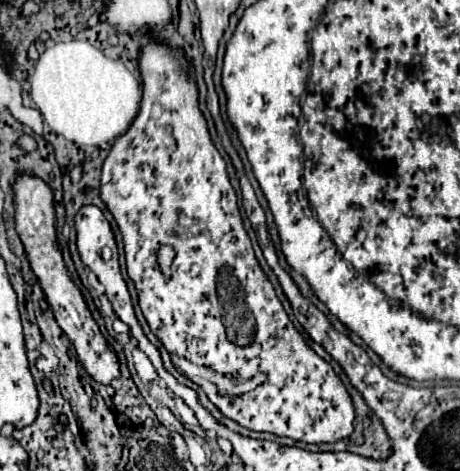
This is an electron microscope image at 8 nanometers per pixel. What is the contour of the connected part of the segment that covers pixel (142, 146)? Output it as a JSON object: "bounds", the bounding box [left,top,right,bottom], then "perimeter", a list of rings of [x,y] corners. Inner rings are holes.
{"bounds":[100,41,356,443],"perimeter":[[[150,41],[140,51],[140,75],[144,91],[140,111],[130,129],[116,139],[102,165],[100,197],[122,231],[128,275],[136,285],[140,299],[138,303],[150,329],[164,343],[170,355],[180,355],[196,365],[234,373],[236,377],[240,373],[266,373],[262,387],[264,401],[252,399],[250,405],[244,405],[242,399],[234,403],[230,399],[222,399],[218,391],[212,389],[212,385],[204,385],[204,381],[196,379],[196,383],[206,389],[210,401],[226,417],[238,421],[240,425],[252,431],[268,431],[304,443],[334,443],[348,437],[352,433],[356,417],[352,399],[334,369],[322,357],[318,357],[306,345],[304,337],[294,329],[282,303],[276,297],[272,283],[254,257],[250,237],[242,225],[238,211],[238,199],[226,173],[226,163],[214,147],[206,119],[198,107],[198,89],[196,81],[190,79],[190,63],[180,51],[172,51],[170,47],[160,47],[160,43]],[[178,211],[184,211],[188,217],[196,217],[198,225],[182,227],[178,223]],[[162,245],[172,245],[176,249],[168,277],[162,273],[162,267],[158,263],[158,251]],[[226,311],[230,311],[232,317],[230,325],[240,325],[240,329],[232,329],[230,335],[226,335]],[[248,323],[254,323],[252,331],[248,329]]]}

